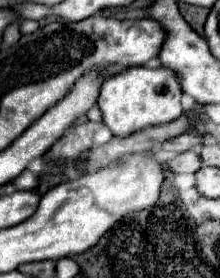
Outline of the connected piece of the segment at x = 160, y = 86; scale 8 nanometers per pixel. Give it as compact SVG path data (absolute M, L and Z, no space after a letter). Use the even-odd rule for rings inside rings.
M138 66L138 68L128 68L126 72L104 80L98 98L98 108L102 112L102 122L110 128L110 132L118 138L124 138L148 126L166 124L180 118L184 114L180 96L182 90L172 70Z

